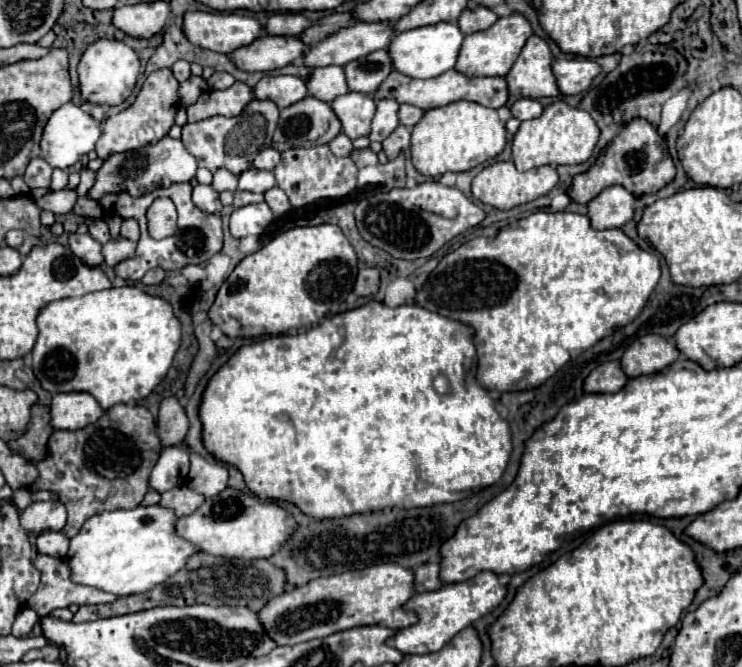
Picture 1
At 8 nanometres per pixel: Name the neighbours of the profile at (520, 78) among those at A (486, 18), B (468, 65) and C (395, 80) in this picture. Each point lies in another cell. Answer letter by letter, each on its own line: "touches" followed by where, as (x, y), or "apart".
A: apart
B: touches (518, 53)
C: touches (506, 85)

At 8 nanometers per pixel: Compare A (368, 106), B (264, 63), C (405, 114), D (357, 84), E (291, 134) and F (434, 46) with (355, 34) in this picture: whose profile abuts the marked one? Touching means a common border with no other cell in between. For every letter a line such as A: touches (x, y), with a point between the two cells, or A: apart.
A: apart
B: touches (303, 54)
C: apart
D: touches (365, 55)
E: apart
F: touches (390, 40)

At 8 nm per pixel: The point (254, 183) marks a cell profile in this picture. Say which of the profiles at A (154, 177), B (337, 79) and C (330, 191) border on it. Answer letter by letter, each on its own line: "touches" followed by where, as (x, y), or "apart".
A: apart
B: apart
C: touches (274, 177)

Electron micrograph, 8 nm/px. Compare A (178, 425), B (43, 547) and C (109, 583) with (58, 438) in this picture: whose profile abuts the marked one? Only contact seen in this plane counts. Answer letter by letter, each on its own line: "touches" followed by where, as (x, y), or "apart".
A: touches (157, 434)
B: touches (65, 535)
C: touches (100, 513)

